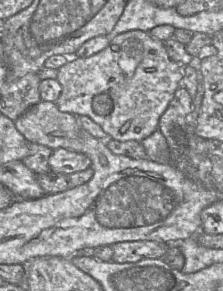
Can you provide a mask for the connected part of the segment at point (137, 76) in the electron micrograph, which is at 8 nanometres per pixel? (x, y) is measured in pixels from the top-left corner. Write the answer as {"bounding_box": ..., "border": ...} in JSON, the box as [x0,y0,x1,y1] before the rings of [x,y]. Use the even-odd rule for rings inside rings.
{"bounding_box":[55,30,182,142],"border":[[[130,30],[115,36],[113,39],[111,39],[106,48],[92,56],[70,56],[70,60],[58,69],[57,80],[61,85],[61,93],[55,103],[57,108],[62,112],[71,113],[75,116],[85,115],[90,117],[94,122],[102,127],[102,129],[109,135],[109,138],[119,141],[135,140],[141,142],[158,129],[159,119],[167,109],[175,91],[182,85],[182,78],[182,66],[169,57],[164,42],[153,38],[149,32],[142,30]]]}

